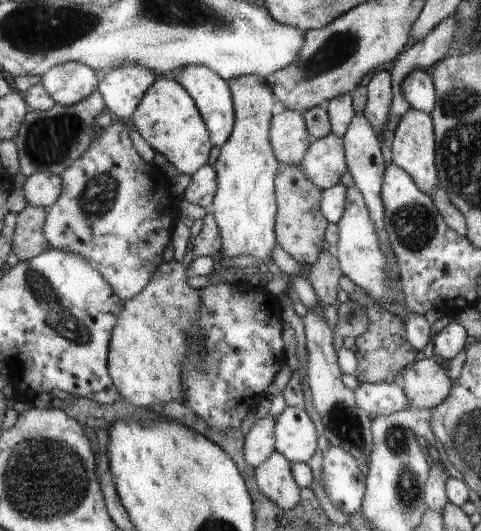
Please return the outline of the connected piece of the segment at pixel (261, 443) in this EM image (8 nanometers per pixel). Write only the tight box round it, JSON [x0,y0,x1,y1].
[243,417,276,468]

